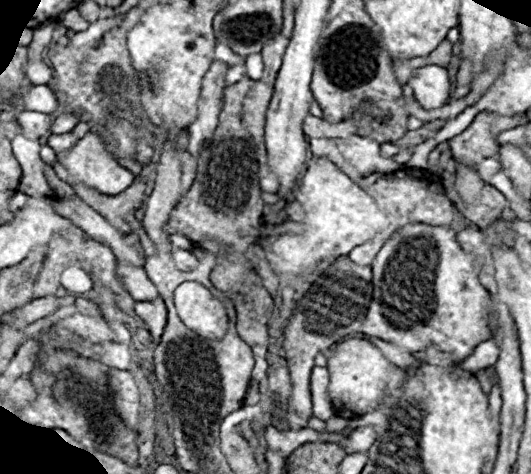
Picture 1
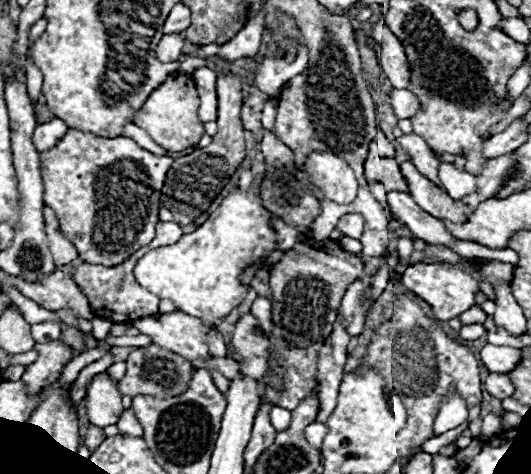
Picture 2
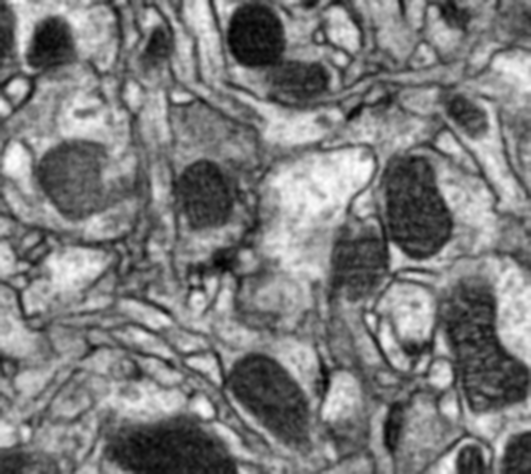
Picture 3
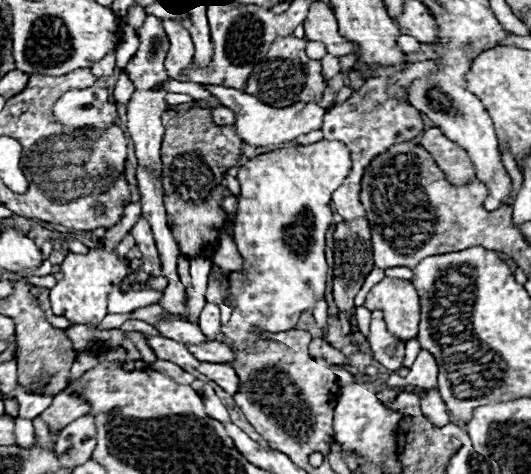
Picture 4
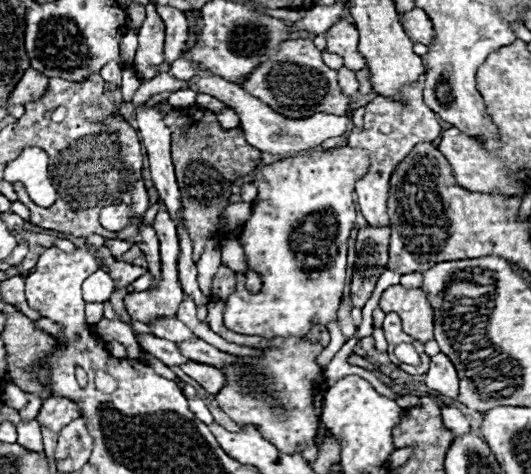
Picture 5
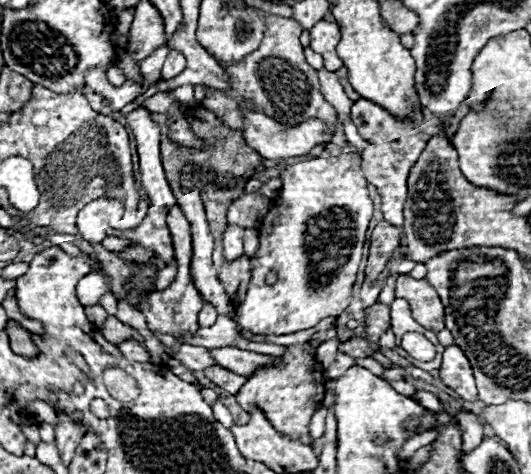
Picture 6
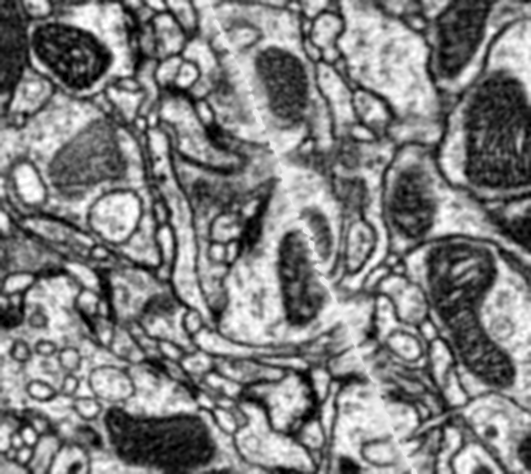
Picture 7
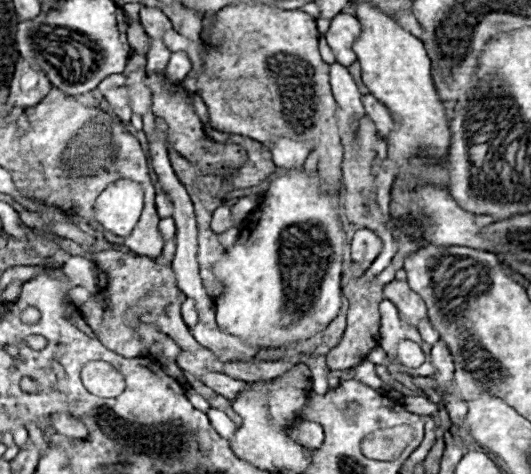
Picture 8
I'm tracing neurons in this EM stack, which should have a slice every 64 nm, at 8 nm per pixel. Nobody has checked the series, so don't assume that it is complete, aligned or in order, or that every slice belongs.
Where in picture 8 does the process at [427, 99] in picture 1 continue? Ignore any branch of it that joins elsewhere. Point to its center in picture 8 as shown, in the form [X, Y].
[346, 30]

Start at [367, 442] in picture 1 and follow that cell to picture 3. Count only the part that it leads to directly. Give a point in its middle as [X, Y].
[441, 375]

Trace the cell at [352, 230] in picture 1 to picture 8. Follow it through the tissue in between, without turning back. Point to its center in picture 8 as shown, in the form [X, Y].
[282, 281]

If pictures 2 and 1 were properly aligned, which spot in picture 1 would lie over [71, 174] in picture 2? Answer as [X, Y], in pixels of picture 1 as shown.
[460, 317]

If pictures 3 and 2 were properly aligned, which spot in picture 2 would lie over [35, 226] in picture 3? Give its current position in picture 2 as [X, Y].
[464, 341]

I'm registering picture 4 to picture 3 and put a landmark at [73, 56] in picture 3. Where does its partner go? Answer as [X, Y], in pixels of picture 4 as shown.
[69, 55]

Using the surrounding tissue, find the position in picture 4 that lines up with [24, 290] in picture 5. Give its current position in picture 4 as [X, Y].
[50, 297]

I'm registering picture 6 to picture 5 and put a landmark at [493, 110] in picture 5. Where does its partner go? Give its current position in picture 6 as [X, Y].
[510, 97]

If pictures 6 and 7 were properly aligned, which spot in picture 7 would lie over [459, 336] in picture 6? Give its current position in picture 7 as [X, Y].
[444, 332]

